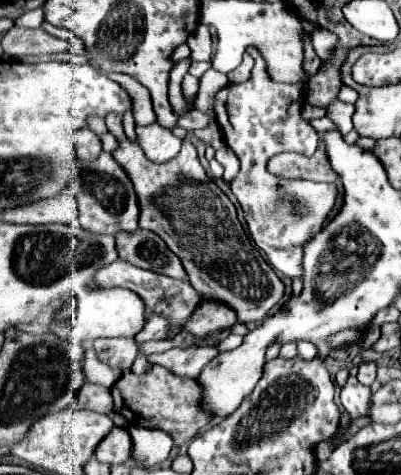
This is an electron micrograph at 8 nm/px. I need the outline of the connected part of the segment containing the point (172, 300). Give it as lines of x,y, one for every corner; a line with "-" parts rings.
116,260
114,264
108,264
106,268
98,268
98,274
94,274
94,284
98,288
116,288
116,286
120,286
120,288
128,288
128,290
136,292
146,302
150,312
154,312
156,316
166,318
176,328
182,328
186,324
186,320
190,320
190,316
194,314
194,310
198,308
198,302
200,302
198,292
186,280
174,280
170,276
160,276
156,272
132,266
124,260

